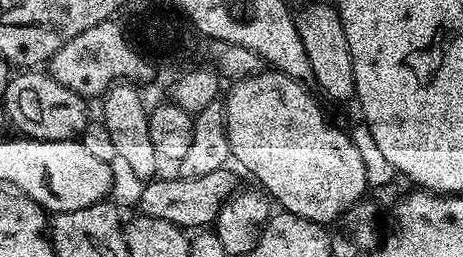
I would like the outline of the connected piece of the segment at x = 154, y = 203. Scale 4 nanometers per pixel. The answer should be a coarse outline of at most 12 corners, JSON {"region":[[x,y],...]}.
{"region":[[229,168],[146,181],[146,218],[212,227],[239,183]]}

